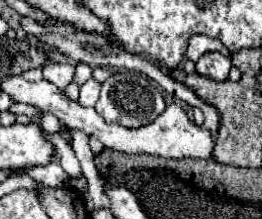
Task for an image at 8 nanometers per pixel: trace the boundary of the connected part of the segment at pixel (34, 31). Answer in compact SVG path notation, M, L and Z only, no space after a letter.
M20 17L20 27L22 27L28 35L32 35L34 39L46 43L50 49L54 49L54 51L58 51L58 53L62 53L62 55L66 55L66 57L70 57L70 59L74 59L74 61L78 61L78 63L86 63L86 65L90 65L90 67L114 67L114 69L130 69L130 71L142 71L142 73L146 73L146 75L148 75L150 79L154 79L166 93L170 93L170 95L174 95L174 97L186 101L186 103L192 105L192 107L200 107L202 113L204 113L202 129L214 131L214 137L216 137L222 119L220 119L218 109L216 109L214 105L210 105L210 103L206 103L204 99L200 99L200 97L198 97L192 89L188 89L184 83L174 81L172 77L164 75L164 73L158 69L156 63L150 63L150 61L146 61L144 57L138 57L138 55L128 53L118 41L114 41L114 39L110 39L110 37L106 37L106 35L82 31L82 29L70 25L70 23L58 23L58 21L54 21L52 25L46 27L46 25L40 25L38 21L34 21L32 17Z

